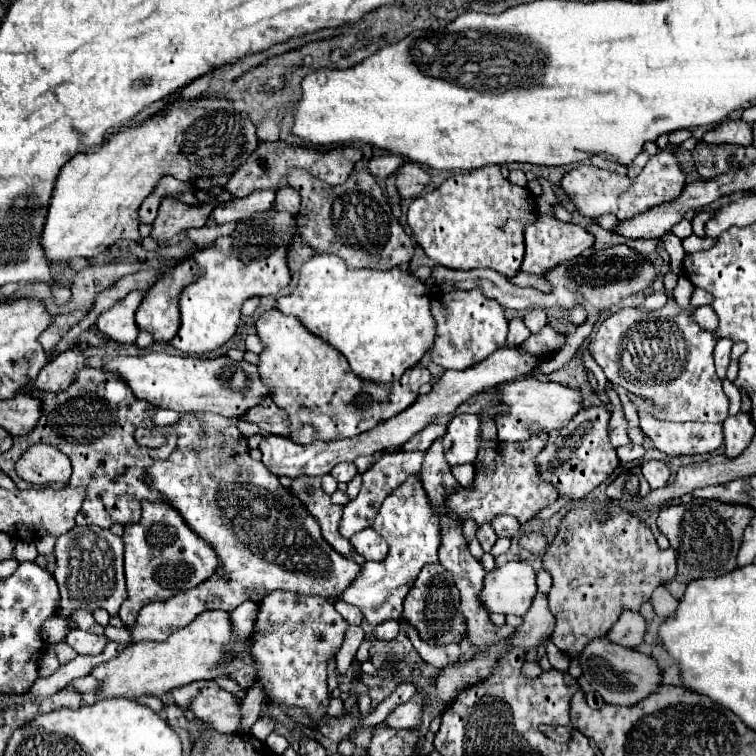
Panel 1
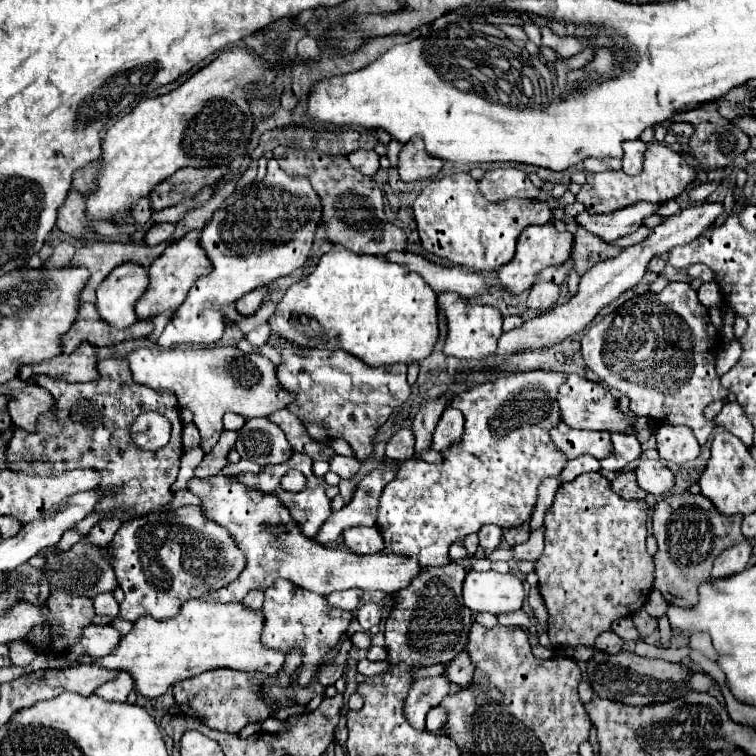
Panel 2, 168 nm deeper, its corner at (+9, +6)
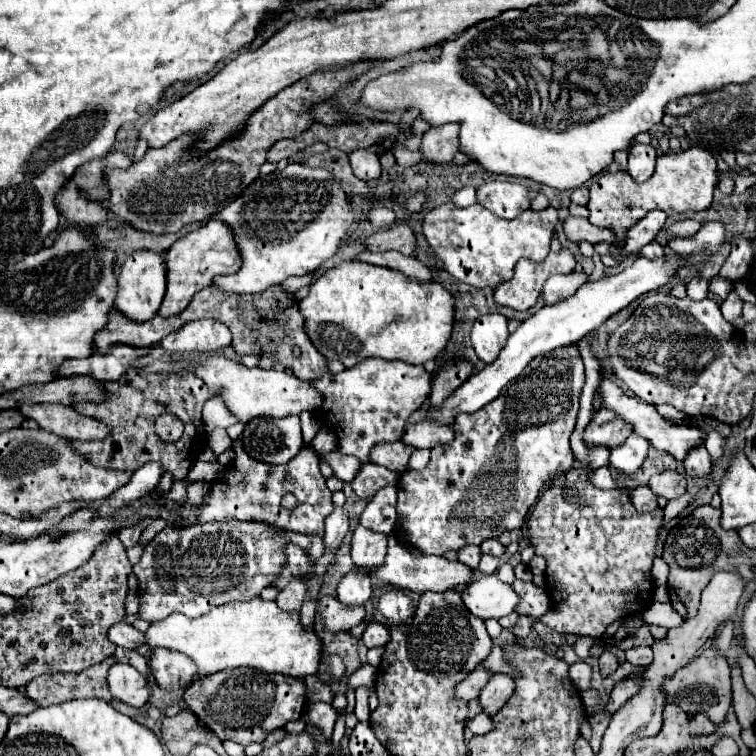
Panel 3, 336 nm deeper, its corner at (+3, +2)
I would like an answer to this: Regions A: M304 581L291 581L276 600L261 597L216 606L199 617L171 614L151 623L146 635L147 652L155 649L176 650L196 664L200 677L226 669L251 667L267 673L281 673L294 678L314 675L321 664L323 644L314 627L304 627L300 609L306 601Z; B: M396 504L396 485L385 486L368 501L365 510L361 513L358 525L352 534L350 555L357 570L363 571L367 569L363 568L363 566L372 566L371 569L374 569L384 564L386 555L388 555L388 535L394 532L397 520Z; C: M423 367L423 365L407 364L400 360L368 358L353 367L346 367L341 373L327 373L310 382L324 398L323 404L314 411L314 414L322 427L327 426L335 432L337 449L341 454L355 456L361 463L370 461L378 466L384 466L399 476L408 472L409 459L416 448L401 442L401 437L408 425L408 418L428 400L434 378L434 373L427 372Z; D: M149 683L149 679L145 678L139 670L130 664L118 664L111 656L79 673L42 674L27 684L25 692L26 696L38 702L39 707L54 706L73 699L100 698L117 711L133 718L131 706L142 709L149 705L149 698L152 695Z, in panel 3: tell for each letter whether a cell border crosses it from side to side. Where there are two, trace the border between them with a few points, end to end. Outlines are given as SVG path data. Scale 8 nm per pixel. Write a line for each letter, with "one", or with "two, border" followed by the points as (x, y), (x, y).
A: two, border (276, 600), (275, 603), (287, 612), (298, 612)
B: two, border (358, 525), (363, 525), (373, 531), (379, 531), (387, 535)
C: two, border (400, 439), (383, 441), (377, 444), (369, 453), (370, 460)
D: two, border (116, 663), (107, 671), (107, 688), (114, 698), (130, 706)

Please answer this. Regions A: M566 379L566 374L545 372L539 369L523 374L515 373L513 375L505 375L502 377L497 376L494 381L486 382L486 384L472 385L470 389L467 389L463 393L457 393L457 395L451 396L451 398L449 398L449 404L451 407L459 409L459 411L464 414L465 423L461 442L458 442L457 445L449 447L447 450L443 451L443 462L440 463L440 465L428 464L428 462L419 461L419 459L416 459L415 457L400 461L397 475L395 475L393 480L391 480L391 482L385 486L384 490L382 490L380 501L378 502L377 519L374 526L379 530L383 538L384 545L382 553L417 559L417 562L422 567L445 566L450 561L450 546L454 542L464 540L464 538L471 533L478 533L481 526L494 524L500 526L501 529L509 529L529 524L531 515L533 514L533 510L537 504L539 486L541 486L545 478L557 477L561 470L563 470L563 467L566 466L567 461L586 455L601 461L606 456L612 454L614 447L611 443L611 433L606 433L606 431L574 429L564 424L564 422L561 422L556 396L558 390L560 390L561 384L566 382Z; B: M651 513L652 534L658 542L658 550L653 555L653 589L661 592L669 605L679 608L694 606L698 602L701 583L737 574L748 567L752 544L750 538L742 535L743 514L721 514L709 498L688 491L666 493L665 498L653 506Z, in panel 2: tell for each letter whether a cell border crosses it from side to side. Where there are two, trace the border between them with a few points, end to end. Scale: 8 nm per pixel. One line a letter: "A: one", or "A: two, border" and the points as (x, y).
A: two, border (560, 422), (548, 432), (548, 436), (568, 460)
B: two, border (744, 539), (726, 548), (714, 560), (710, 571), (710, 578)

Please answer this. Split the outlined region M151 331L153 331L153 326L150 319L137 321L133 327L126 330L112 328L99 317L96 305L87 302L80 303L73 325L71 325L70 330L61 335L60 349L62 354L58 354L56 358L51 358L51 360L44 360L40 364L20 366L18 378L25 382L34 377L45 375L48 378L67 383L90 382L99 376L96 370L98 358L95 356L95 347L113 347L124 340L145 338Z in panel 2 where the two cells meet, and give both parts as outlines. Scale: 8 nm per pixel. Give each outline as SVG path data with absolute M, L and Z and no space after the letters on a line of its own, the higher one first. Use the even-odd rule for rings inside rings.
M85 302L79 304L77 317L70 330L61 335L60 349L62 354L71 354L85 342L94 348L113 347L124 340L145 338L151 331L153 326L150 319L137 321L126 330L112 328L99 317L96 305Z
M85 342L71 354L58 354L56 358L40 364L20 366L18 378L23 382L41 375L67 383L90 382L98 378L96 350Z

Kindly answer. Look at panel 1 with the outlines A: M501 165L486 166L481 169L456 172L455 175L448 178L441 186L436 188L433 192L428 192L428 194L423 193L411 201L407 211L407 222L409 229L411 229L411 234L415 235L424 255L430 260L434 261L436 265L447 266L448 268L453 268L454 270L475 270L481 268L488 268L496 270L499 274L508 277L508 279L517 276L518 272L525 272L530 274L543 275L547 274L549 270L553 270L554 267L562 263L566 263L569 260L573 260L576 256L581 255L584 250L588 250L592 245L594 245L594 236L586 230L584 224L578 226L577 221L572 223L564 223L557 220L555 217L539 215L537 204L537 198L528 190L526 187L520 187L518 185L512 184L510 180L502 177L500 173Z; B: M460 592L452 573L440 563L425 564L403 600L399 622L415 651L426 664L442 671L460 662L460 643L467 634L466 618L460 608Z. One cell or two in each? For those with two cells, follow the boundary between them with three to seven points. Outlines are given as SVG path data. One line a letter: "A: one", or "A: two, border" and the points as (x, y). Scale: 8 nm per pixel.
A: two, border (539, 215), (523, 231), (524, 252), (519, 265), (520, 270)
B: two, border (401, 617), (422, 639), (432, 645), (459, 645)

